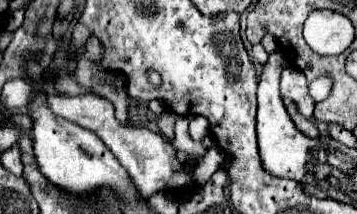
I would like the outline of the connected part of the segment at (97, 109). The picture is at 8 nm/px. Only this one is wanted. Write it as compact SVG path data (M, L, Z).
M48 93L46 103L52 109L52 113L56 113L58 117L64 117L84 129L94 131L104 141L104 145L116 155L116 159L128 171L136 189L144 197L158 193L158 191L178 193L184 189L204 187L204 183L212 177L212 173L224 163L224 153L218 147L208 149L208 153L194 165L178 161L172 141L166 141L166 139L162 139L160 133L152 133L150 129L144 129L144 127L124 129L124 125L120 125L114 115L114 105L106 97L100 97L96 93L94 95L84 93L84 95L74 95L74 97L60 95L60 93L52 93L52 95Z

